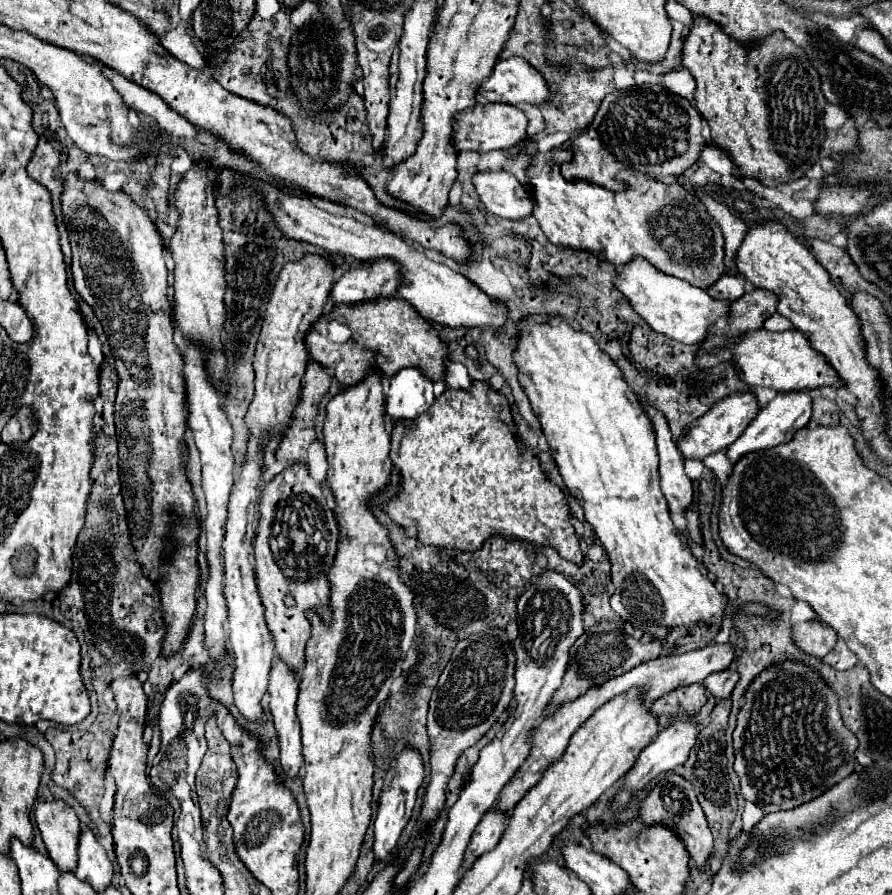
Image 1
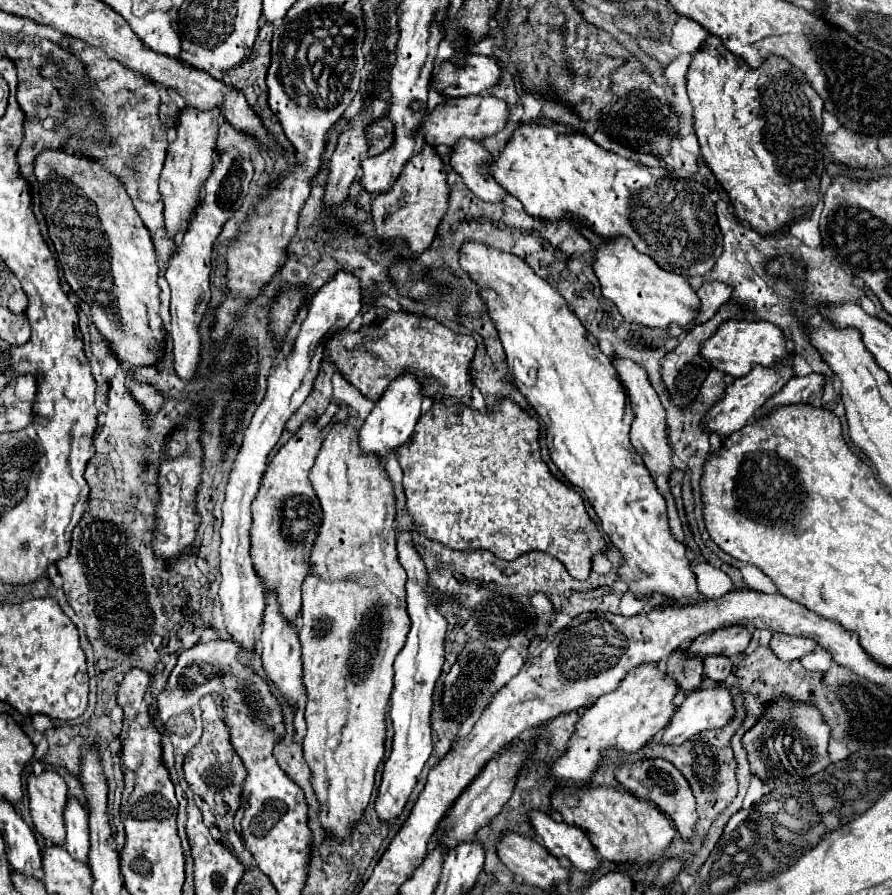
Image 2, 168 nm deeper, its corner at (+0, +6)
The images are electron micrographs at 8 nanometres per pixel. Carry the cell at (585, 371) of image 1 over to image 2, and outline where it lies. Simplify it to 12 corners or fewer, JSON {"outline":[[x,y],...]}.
{"outline":[[522,258],[460,268],[634,596],[696,576],[652,480],[666,412]]}

